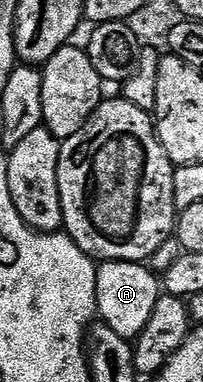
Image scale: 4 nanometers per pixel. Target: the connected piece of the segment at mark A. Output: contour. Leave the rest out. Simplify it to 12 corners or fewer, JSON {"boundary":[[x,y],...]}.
{"boundary":[[100,261],[99,320],[135,342],[162,281],[138,261]]}

